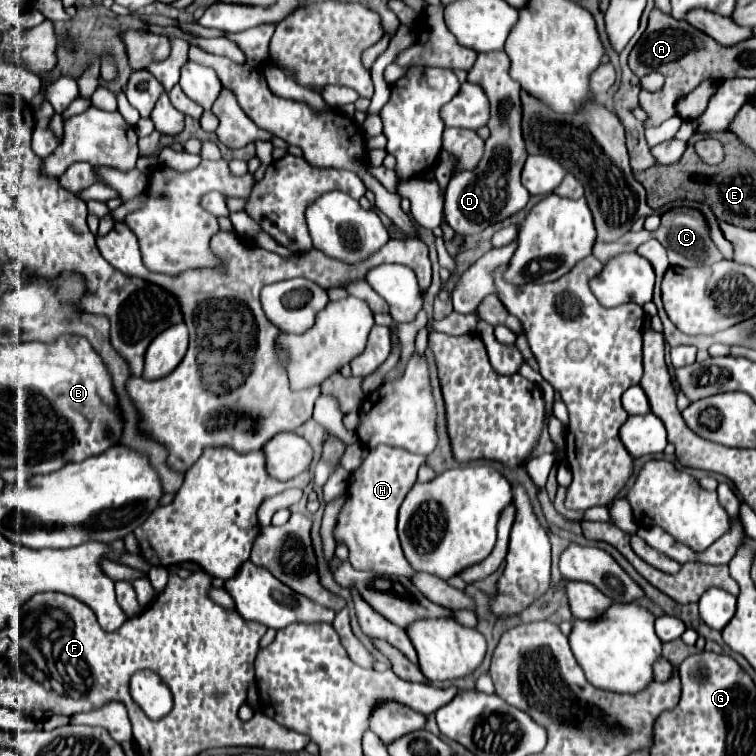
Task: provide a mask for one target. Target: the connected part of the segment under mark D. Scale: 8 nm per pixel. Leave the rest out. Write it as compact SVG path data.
M481 52L475 66L469 70L469 82L481 84L491 102L489 130L491 136L485 142L485 156L471 172L461 172L451 178L445 194L445 218L449 226L461 234L471 236L483 232L487 226L503 222L515 212L523 210L529 192L523 188L519 176L527 158L523 134L521 134L521 86L509 76L509 58L505 52Z

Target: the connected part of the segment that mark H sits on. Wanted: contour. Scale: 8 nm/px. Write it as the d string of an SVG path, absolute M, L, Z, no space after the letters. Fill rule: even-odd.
M377 446L369 448L361 466L349 476L347 498L339 510L333 538L337 544L349 548L349 562L357 570L389 572L411 576L415 570L405 560L397 538L397 510L417 480L417 470L425 462L425 456L405 452L403 448Z

